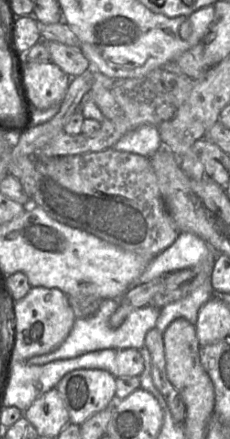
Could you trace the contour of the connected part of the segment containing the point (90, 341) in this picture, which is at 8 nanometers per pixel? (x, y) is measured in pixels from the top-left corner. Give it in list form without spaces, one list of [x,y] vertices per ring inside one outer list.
[[[102,300],[98,311],[92,317],[84,319],[77,318],[75,320],[69,335],[58,349],[48,354],[33,356],[26,361],[26,364],[44,365],[55,360],[75,358],[88,352],[103,349],[140,350],[145,346],[147,333],[156,327],[161,309],[150,305],[136,308],[132,310],[120,327],[114,329],[110,326],[109,320],[112,314],[118,309],[119,305],[120,300]]]

